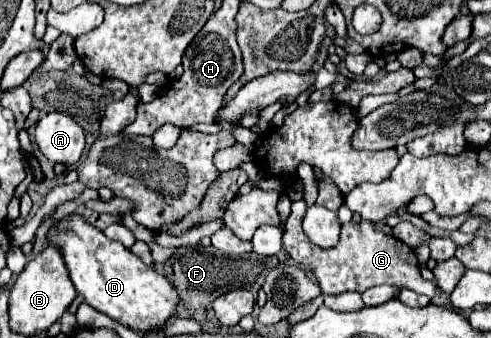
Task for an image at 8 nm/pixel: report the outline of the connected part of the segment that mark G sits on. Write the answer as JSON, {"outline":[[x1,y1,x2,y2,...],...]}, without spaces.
{"outline":[[304,200,294,202,292,212,286,220,286,232,282,236,282,244,294,262,298,262,304,268,308,268,310,272,314,272,318,286,322,288,324,294,340,294,346,290,354,290,354,292,362,294,364,290,368,290,372,286,390,284,400,290,410,288,418,294,426,294,430,299,435,295,437,285,420,276,416,252,410,246,406,246,404,242,400,242,398,238,378,232,372,222,360,222,360,224,348,222,342,226,340,242,334,248,324,250,324,248,318,248,316,244,312,244,304,236,302,222,300,222,304,212,306,212,306,202]]}

